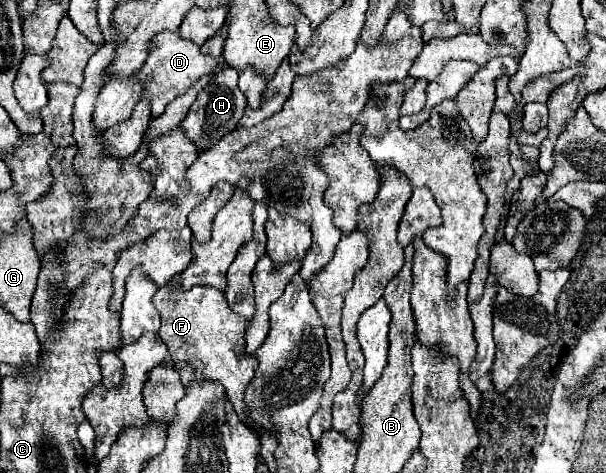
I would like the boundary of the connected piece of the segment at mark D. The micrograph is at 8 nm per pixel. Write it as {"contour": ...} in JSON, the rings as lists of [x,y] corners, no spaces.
{"contour":[[[163,31],[163,33],[155,35],[155,39],[151,39],[151,43],[149,43],[147,61],[137,73],[139,83],[143,83],[141,99],[149,99],[149,103],[151,103],[151,117],[159,117],[165,111],[167,103],[171,103],[177,95],[187,91],[189,85],[193,81],[197,81],[199,77],[213,73],[215,65],[217,65],[215,57],[201,55],[201,51],[195,43],[181,39],[177,33]]]}

